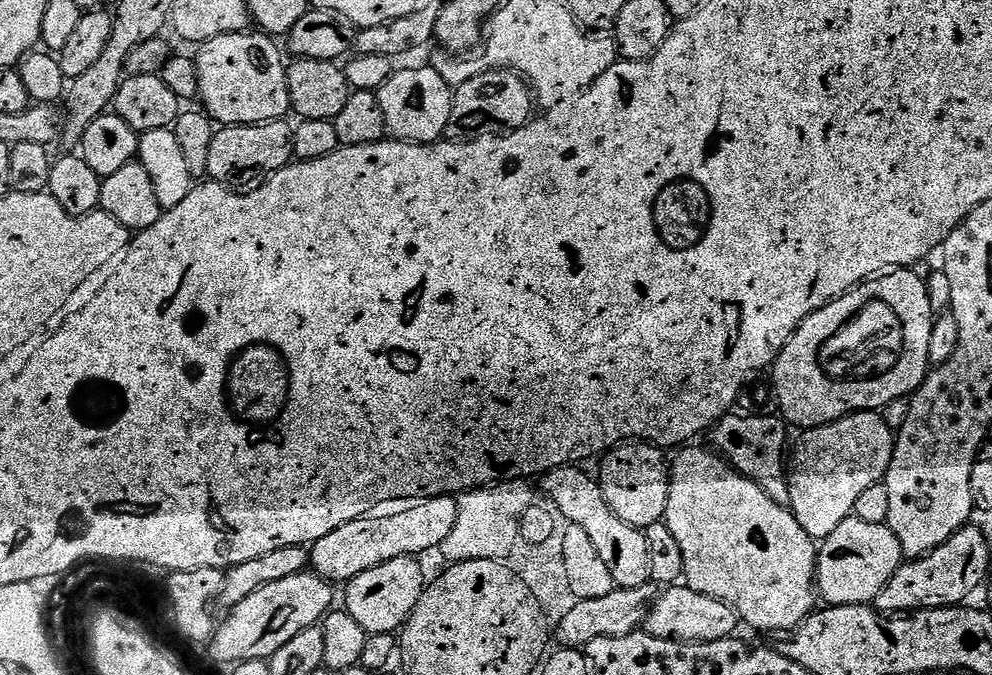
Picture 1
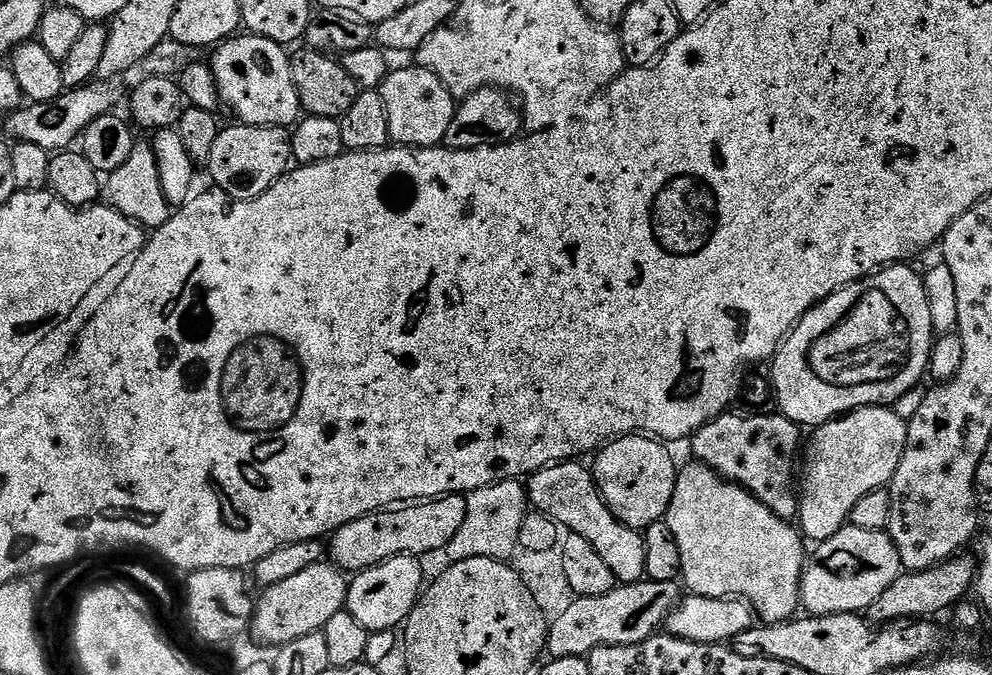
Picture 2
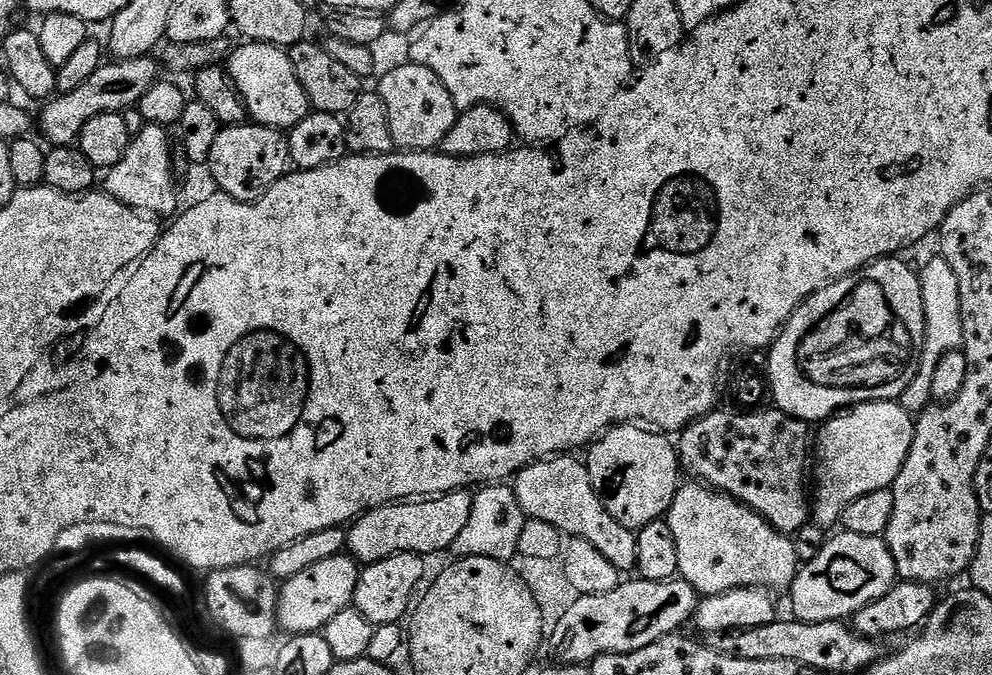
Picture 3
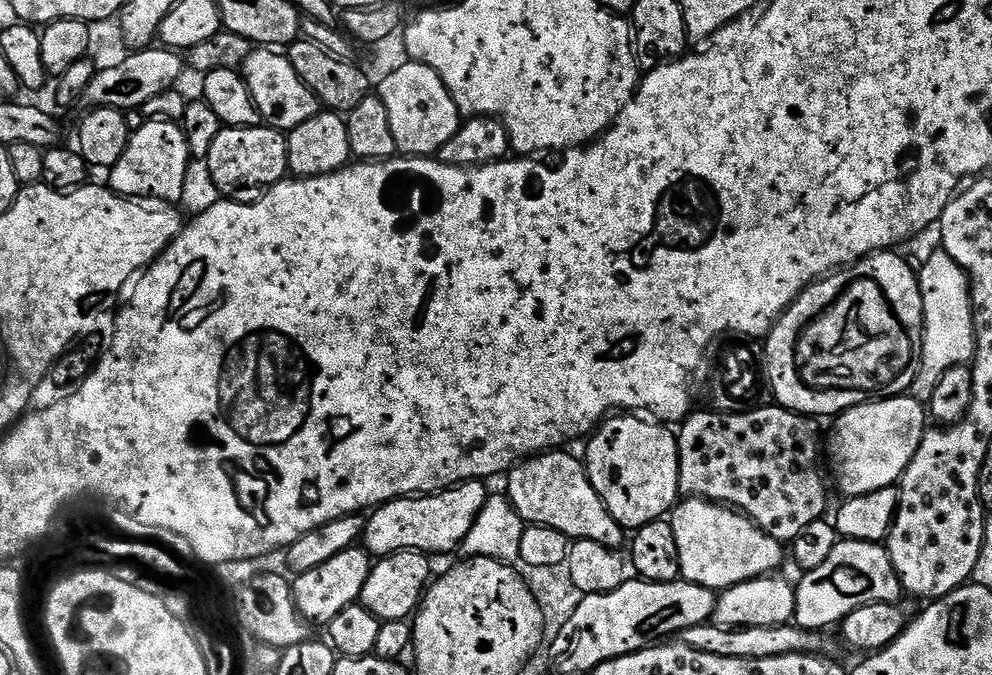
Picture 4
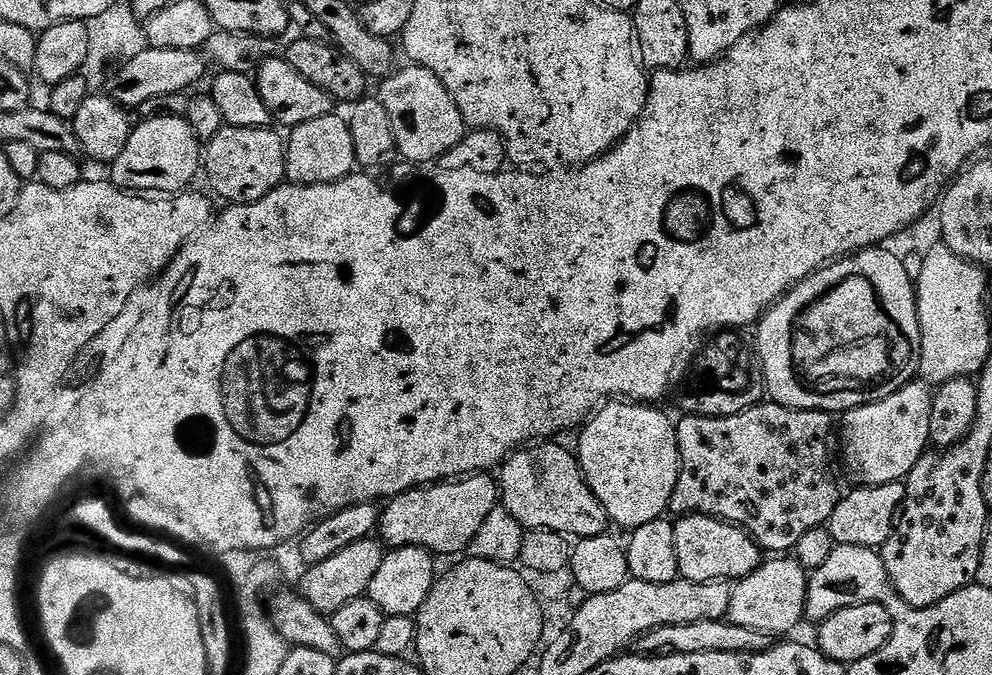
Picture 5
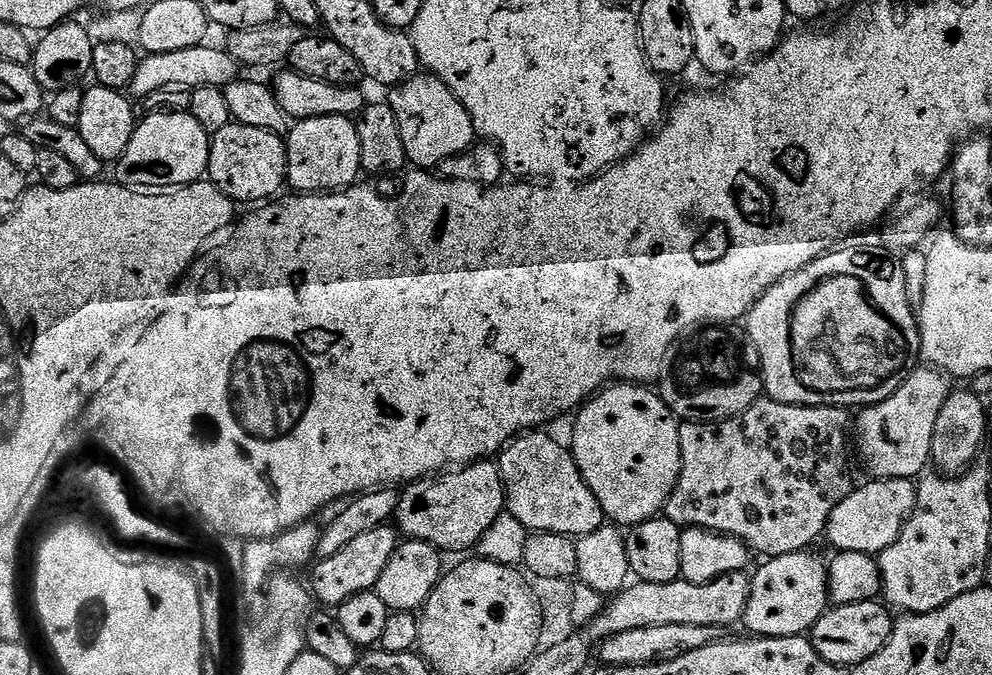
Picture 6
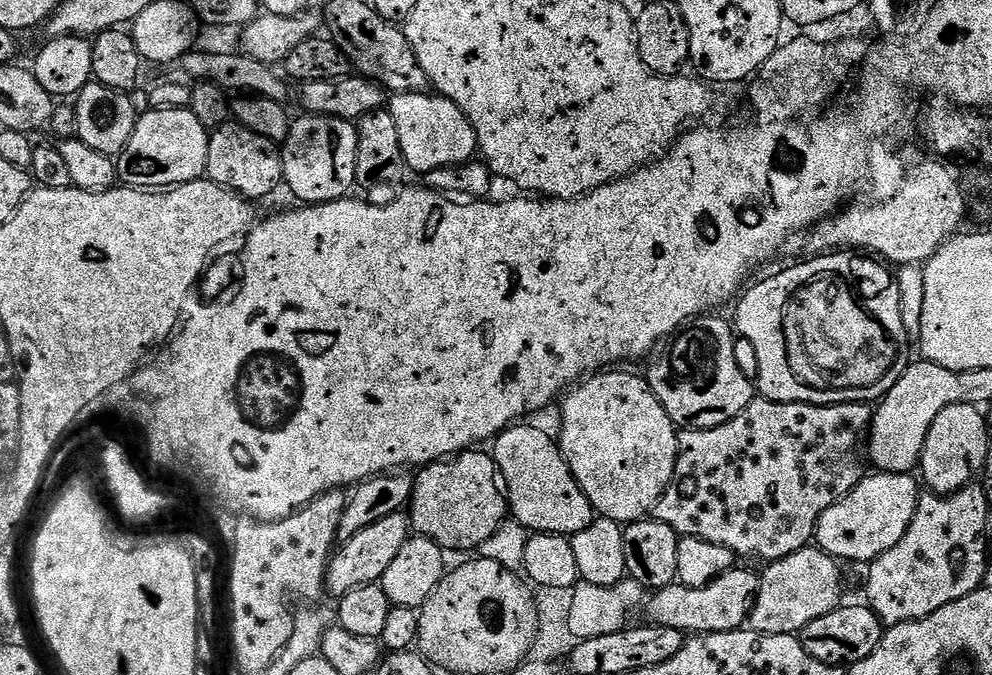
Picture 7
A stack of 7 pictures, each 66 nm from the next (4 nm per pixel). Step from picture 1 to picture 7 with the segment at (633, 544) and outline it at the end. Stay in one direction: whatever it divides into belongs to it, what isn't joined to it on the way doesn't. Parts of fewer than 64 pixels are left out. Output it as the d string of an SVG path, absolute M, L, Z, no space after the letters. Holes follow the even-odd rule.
M509 426L494 441L494 447L496 447L494 459L499 475L502 477L502 487L508 498L511 519L532 534L548 533L569 538L578 535L593 522L592 503L578 486L566 458L560 452L559 443L553 437L551 440L540 428L520 427L524 426Z

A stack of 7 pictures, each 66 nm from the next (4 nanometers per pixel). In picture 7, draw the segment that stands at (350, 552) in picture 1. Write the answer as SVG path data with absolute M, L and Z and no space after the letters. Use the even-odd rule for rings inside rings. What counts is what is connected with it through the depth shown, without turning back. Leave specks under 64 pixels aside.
M469 450L460 453L455 458L445 459L443 462L437 462L430 464L419 469L420 473L415 473L414 483L412 485L412 498L410 501L410 528L415 535L425 536L435 542L438 547L447 550L449 553L452 552L468 552L464 554L472 554L480 549L482 542L486 542L486 538L490 538L490 534L494 534L494 530L498 530L510 516L510 509L508 506L508 498L502 487L501 481L498 479L498 469L496 467L495 459L491 455L488 456L484 450Z

